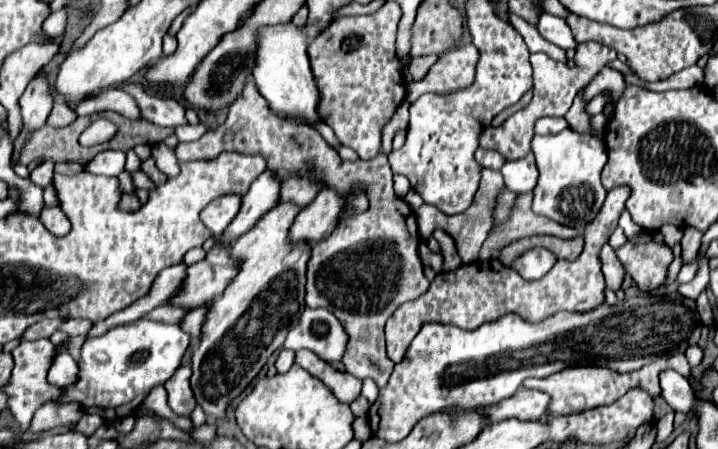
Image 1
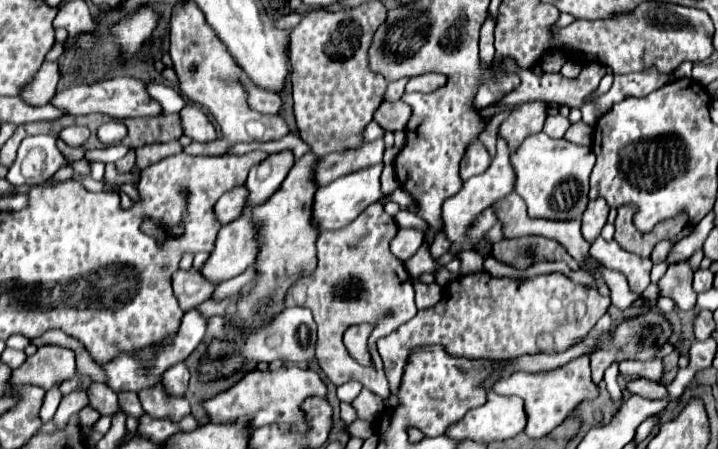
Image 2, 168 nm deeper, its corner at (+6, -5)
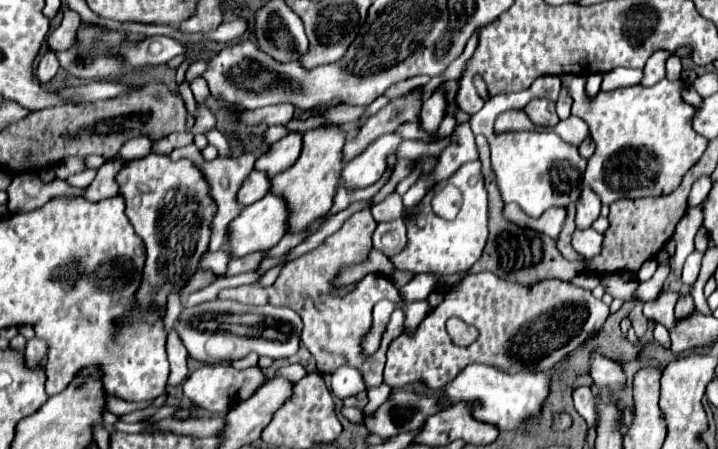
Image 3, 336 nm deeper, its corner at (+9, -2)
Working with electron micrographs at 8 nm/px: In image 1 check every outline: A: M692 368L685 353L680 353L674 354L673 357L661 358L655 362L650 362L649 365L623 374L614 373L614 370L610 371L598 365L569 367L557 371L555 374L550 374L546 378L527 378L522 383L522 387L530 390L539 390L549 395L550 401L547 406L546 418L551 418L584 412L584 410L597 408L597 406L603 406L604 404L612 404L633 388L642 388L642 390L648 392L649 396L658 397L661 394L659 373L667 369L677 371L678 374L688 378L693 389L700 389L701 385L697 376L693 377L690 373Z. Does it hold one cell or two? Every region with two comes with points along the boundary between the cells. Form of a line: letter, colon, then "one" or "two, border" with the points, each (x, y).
A: one

